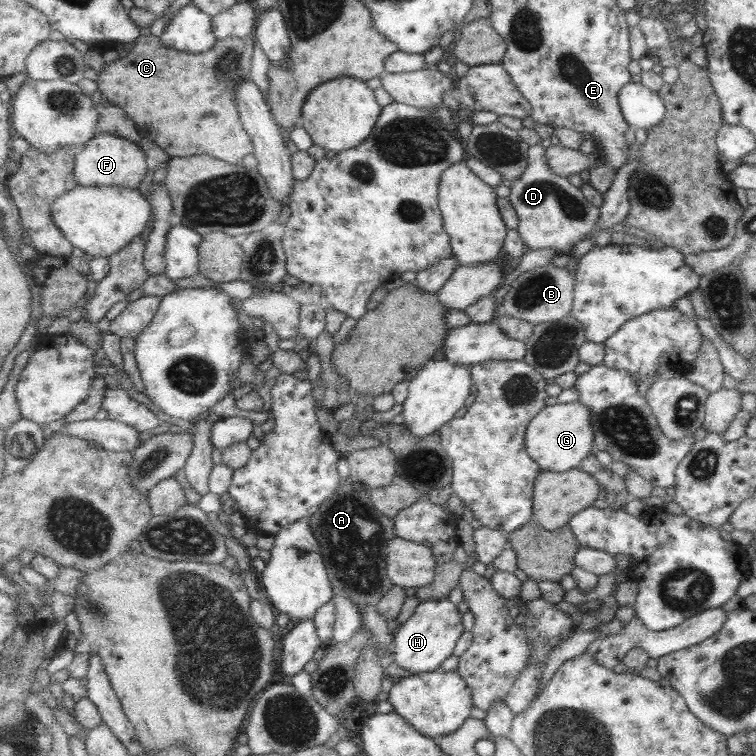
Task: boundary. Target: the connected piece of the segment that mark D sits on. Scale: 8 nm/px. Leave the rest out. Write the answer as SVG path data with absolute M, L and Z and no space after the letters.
M541 144L530 145L529 162L521 178L511 182L510 202L515 208L520 219L520 226L516 232L521 236L523 243L528 249L541 250L555 248L560 250L560 255L569 253L573 245L582 240L587 240L589 234L594 234L598 230L598 221L601 218L601 210L595 207L582 190L571 182L571 178L565 178L562 175L555 174L551 169L550 162L547 161L546 148Z

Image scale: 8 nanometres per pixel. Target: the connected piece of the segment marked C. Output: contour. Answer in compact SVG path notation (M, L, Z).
M252 35L222 38L207 52L192 53L167 46L160 36L141 36L133 42L134 46L128 55L105 64L96 81L98 90L104 98L121 106L129 118L136 122L143 136L155 142L170 158L208 154L239 165L245 156L255 152L253 139L243 126L239 105L235 101L237 86L251 78L253 42Z

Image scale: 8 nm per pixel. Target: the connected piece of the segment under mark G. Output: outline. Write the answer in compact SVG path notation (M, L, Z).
M577 401L548 405L527 428L526 449L542 470L566 472L579 468L595 448L595 427L591 407Z

